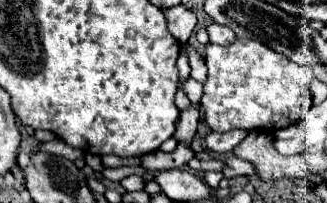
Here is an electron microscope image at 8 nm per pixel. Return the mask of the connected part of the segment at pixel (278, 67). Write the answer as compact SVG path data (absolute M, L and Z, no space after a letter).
M237 38L231 46L217 46L207 44L205 52L207 62L207 78L203 82L203 96L199 100L199 106L205 110L205 126L213 132L227 132L235 128L243 130L281 130L295 122L299 122L305 112L311 108L311 90L307 70L283 54L263 46L261 42L249 40L249 38Z

